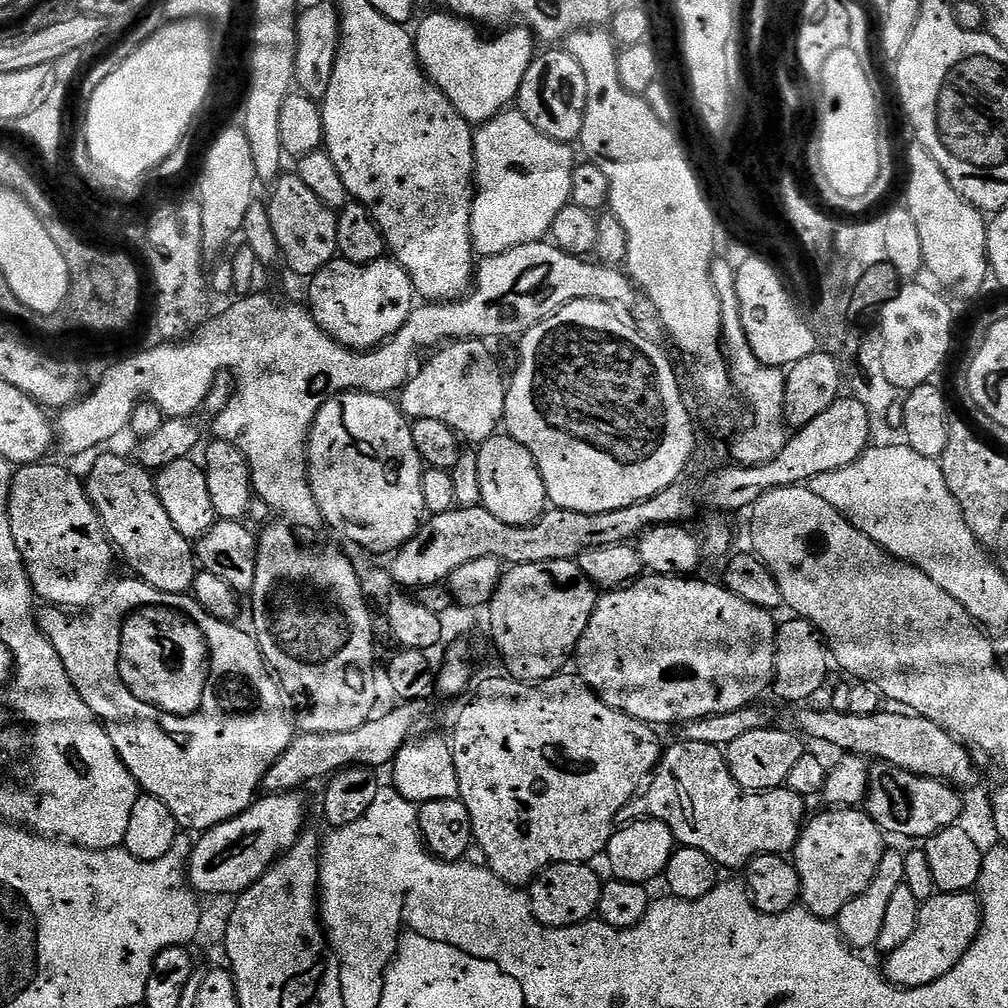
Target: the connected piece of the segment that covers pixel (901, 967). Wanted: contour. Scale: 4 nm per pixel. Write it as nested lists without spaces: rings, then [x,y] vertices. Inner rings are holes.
[[[971,891],[940,892],[923,901],[914,934],[883,957],[884,979],[898,988],[917,988],[950,974],[980,933],[980,910],[980,901]]]

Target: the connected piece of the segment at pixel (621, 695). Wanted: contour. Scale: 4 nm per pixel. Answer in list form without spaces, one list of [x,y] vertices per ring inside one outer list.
[[[644,574],[623,588],[613,588],[605,591],[599,597],[594,606],[594,614],[590,614],[590,622],[582,634],[582,638],[576,643],[574,653],[574,668],[581,680],[595,692],[596,697],[606,706],[610,706],[619,712],[625,712],[641,720],[644,724],[661,726],[660,724],[676,724],[683,726],[692,720],[706,718],[714,714],[730,714],[734,710],[742,710],[755,705],[756,700],[764,691],[773,687],[776,678],[776,629],[778,620],[767,608],[759,608],[750,602],[742,602],[738,594],[734,594],[723,583],[707,584],[700,578],[685,578],[682,576],[658,576],[655,574]]]

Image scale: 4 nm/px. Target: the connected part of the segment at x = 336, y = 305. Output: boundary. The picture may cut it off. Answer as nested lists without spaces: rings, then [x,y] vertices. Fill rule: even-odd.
[[[337,258],[311,277],[307,307],[323,332],[347,348],[378,348],[408,320],[414,307],[414,289],[410,274],[391,258],[369,264],[351,264]]]

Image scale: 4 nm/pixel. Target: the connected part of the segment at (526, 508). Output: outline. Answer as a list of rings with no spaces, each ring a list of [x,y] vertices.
[[[497,434],[483,441],[476,452],[478,477],[481,483],[480,504],[510,526],[526,526],[539,520],[549,507],[546,486],[534,462],[534,454],[518,443],[513,436]]]

